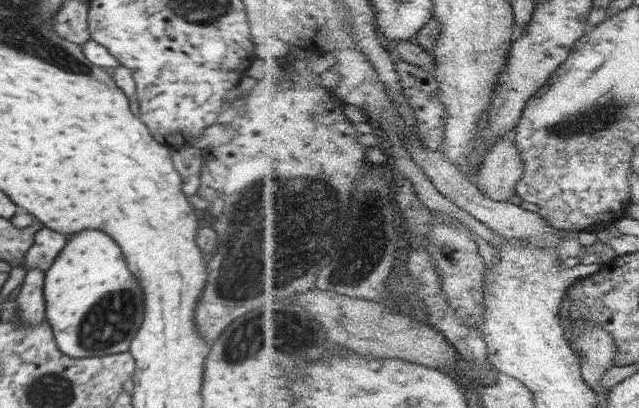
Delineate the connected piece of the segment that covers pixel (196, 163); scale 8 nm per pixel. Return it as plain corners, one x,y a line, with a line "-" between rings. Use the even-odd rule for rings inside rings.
185,145
179,149
170,148
174,167
182,178
181,191
185,196
196,194
200,186
200,169
205,164
201,159
202,151
192,145

